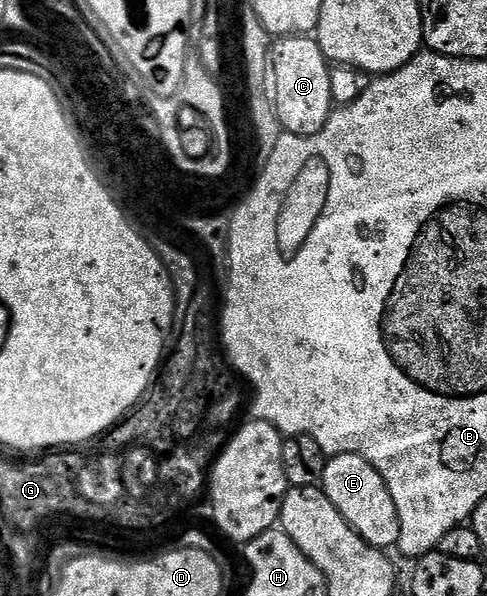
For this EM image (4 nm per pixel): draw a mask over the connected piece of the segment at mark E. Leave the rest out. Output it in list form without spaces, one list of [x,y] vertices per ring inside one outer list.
[[[350,453],[329,457],[325,462],[320,488],[325,490],[327,499],[335,503],[335,511],[339,511],[339,515],[343,515],[343,519],[347,519],[347,523],[367,543],[382,551],[392,550],[396,546],[401,528],[399,515],[395,511],[395,499],[391,499],[391,491],[387,491],[383,475],[379,475],[367,459]]]

